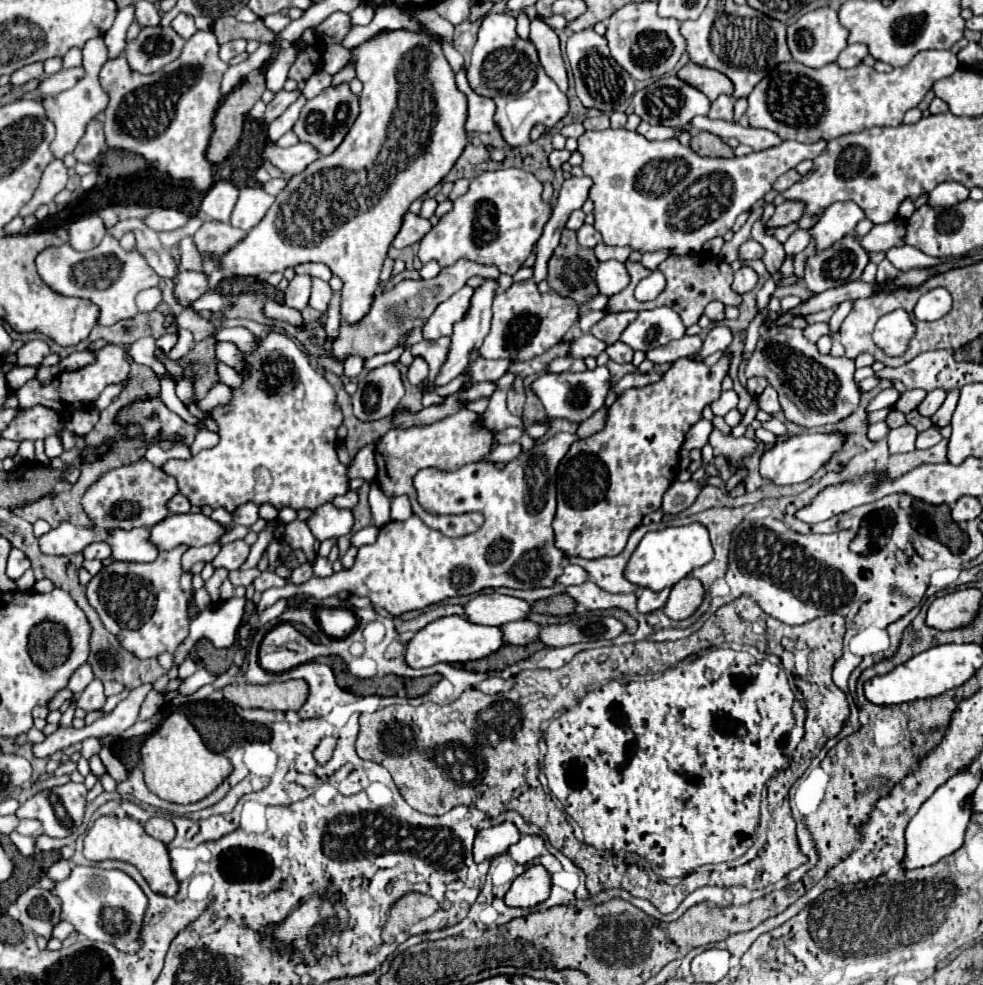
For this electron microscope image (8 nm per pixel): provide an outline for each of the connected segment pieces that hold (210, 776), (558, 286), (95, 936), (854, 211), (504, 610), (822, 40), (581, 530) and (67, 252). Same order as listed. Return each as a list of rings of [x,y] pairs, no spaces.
[[[182,712],[168,714],[148,734],[140,748],[140,758],[146,786],[158,798],[174,804],[192,804],[206,798],[232,772],[232,762],[224,754],[210,752]]]
[[[564,230],[560,246],[548,260],[548,284],[562,296],[570,296],[578,304],[584,304],[598,294],[594,270],[598,260],[594,250],[582,248],[574,230]]]
[[[72,866],[70,876],[58,882],[50,892],[60,898],[60,918],[70,922],[76,932],[84,934],[88,940],[112,942],[118,950],[128,954],[140,948],[138,934],[142,928],[142,916],[146,912],[148,898],[142,888],[122,870]]]
[[[836,202],[824,212],[820,222],[808,230],[808,234],[814,236],[818,246],[816,250],[820,252],[832,246],[834,242],[838,242],[840,238],[854,234],[854,226],[862,218],[864,218],[864,210],[860,210],[856,202]]]
[[[478,594],[464,606],[464,618],[474,624],[502,626],[506,622],[522,620],[530,612],[530,604],[502,594]]]
[[[824,6],[802,14],[788,26],[788,48],[796,62],[808,68],[822,68],[836,60],[836,56],[848,46],[848,30],[838,22],[838,12]]]
[[[726,354],[714,366],[682,358],[676,360],[660,382],[626,390],[620,398],[616,398],[616,402],[610,406],[606,428],[602,432],[584,440],[576,440],[570,446],[568,454],[560,460],[558,466],[558,510],[552,522],[556,534],[554,544],[564,554],[590,560],[616,556],[624,550],[630,532],[640,526],[642,518],[662,506],[662,496],[676,480],[676,474],[680,470],[680,448],[686,432],[702,418],[704,406],[712,404],[720,396],[720,384],[728,372],[728,364],[730,358]]]
[[[106,236],[102,246],[92,248],[88,252],[76,252],[70,244],[60,248],[48,248],[36,258],[38,274],[46,286],[62,296],[76,296],[88,298],[100,308],[102,326],[112,326],[122,320],[130,320],[138,314],[138,306],[134,302],[136,294],[144,288],[158,286],[158,274],[148,266],[148,262],[134,252],[126,252],[120,248],[118,240]]]

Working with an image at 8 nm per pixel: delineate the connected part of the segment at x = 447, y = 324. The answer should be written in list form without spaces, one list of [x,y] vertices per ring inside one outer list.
[[[464,286],[456,294],[452,294],[446,302],[442,302],[422,326],[424,338],[436,340],[440,336],[450,336],[454,322],[464,318],[464,314],[468,312],[472,294],[474,294],[474,290],[470,286]]]

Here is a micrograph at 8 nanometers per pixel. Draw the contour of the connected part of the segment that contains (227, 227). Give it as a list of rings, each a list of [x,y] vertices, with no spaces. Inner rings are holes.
[[[206,220],[204,226],[194,234],[194,242],[200,248],[200,254],[204,260],[208,260],[214,254],[222,254],[236,246],[244,238],[244,230],[234,228],[228,222],[218,222],[218,220]]]

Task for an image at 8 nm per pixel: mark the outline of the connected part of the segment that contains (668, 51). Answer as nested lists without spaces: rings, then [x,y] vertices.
[[[630,2],[626,6],[622,6],[620,10],[616,10],[610,20],[608,20],[608,48],[612,52],[612,58],[634,78],[634,80],[650,80],[650,78],[660,78],[666,72],[672,72],[676,62],[680,60],[680,56],[686,50],[686,40],[680,34],[680,22],[674,18],[660,18],[656,14],[658,4],[656,2]]]

